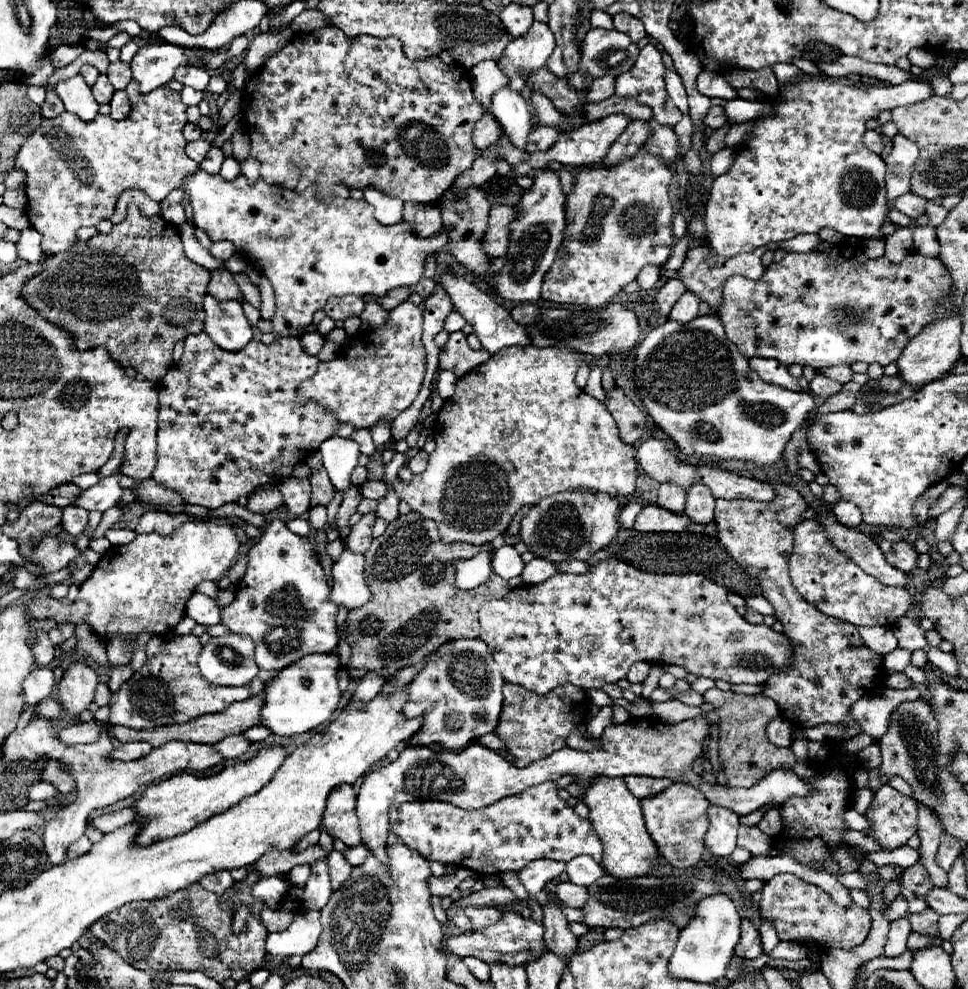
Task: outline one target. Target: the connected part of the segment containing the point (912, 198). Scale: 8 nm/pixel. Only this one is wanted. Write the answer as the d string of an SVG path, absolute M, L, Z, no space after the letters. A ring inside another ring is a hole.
M906 193L906 195L902 195L902 197L898 197L898 199L894 201L894 207L896 207L898 211L906 213L906 215L912 217L912 219L918 219L920 215L926 213L926 199L916 197L916 195L912 195L912 193Z

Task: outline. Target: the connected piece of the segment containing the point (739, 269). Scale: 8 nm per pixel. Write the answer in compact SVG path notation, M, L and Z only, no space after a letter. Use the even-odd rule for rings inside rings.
M696 243L688 255L686 255L686 261L684 265L680 267L678 275L680 275L680 281L686 285L686 289L690 293L694 293L700 301L708 303L712 313L718 313L720 307L722 307L722 289L724 289L724 283L728 281L728 277L732 275L742 275L746 279L752 279L752 281L758 281L764 273L764 265L760 261L760 257L764 255L766 247L760 247L756 249L754 253L740 253L736 257L722 257L722 255L708 255L706 249L704 249L706 243Z

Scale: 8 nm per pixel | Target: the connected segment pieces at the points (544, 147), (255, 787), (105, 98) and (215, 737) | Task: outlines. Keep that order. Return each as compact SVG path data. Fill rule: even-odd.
M536 127L534 133L530 135L530 145L528 153L544 153L548 151L556 141L558 141L558 129L546 129L546 127Z
M268 745L268 747L262 747L252 759L240 761L236 765L228 765L216 775L198 777L194 773L180 773L162 783L150 785L142 793L142 797L134 803L134 807L138 809L138 817L148 819L138 835L138 843L148 845L152 841L168 839L184 831L190 831L194 825L210 819L212 815L226 811L228 807L236 805L244 797L258 793L264 785L268 785L268 781L274 777L278 767L286 761L286 757L288 757L286 747Z
M102 73L102 75L98 77L98 81L94 83L92 93L94 93L94 97L96 97L98 103L110 103L110 99L112 99L112 95L114 95L114 87L110 85L110 81L108 81L108 77L106 77L104 73Z
M262 693L256 695L256 697L250 697L246 701L238 701L238 703L232 703L226 711L220 711L220 713L214 713L214 715L204 715L204 717L198 717L196 721L190 721L186 725L166 725L166 727L152 727L152 729L128 729L128 727L118 727L118 725L112 725L108 731L110 731L110 741L118 741L118 743L134 743L134 741L148 741L152 747L162 747L170 741L182 741L182 743L216 743L220 741L222 737L228 737L228 735L238 735L242 733L244 729L252 727L252 725L258 725L258 709L262 707Z

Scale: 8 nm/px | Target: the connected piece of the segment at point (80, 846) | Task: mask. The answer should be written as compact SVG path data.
M86 835L80 837L78 841L74 841L74 843L70 845L70 849L68 849L68 859L74 859L74 857L78 857L78 855L88 853L90 847L92 847L92 841L90 841Z

